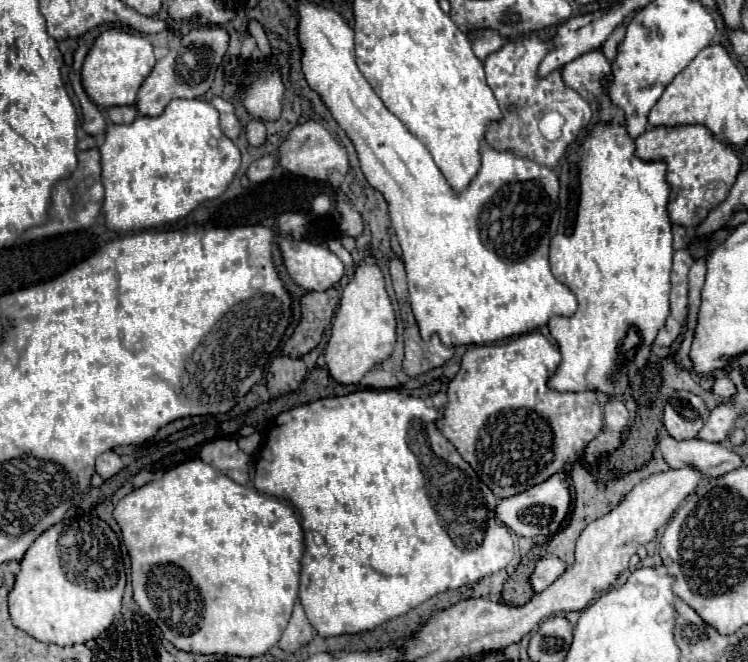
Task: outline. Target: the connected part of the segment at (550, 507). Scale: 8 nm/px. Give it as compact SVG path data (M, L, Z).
M560 474L550 476L548 480L516 494L510 498L502 498L502 502L496 506L496 520L502 522L504 526L508 526L514 534L518 536L544 536L550 538L550 524L554 520L554 532L560 530L566 514L570 510L570 490L564 486Z

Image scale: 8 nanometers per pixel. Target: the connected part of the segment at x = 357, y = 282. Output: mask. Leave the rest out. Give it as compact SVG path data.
M368 252L354 270L350 284L346 284L332 324L332 336L326 348L326 366L330 376L340 384L358 384L362 376L374 368L378 362L386 360L396 344L396 318L390 296L386 292L384 274Z

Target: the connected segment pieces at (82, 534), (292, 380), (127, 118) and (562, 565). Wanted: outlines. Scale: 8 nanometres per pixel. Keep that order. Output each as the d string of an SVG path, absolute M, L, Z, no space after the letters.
M84 516L76 518L74 524L68 522L54 524L46 528L32 542L32 546L20 560L20 572L16 574L14 586L8 594L8 610L14 626L40 642L58 646L82 644L86 640L98 638L112 624L122 604L124 586L126 586L126 572L118 536L102 518Z
M278 356L274 358L274 362L266 372L266 388L270 396L280 396L296 390L304 380L304 376L306 376L306 364L300 358L292 360L288 356Z
M110 106L110 108L104 108L104 114L114 124L130 124L136 118L136 108L134 106Z
M544 556L536 562L536 568L530 576L532 588L535 594L546 590L558 576L562 576L568 570L568 564L560 560L558 556Z

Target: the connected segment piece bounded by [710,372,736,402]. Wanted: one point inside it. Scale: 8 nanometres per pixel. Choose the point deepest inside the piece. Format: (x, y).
(722, 388)

